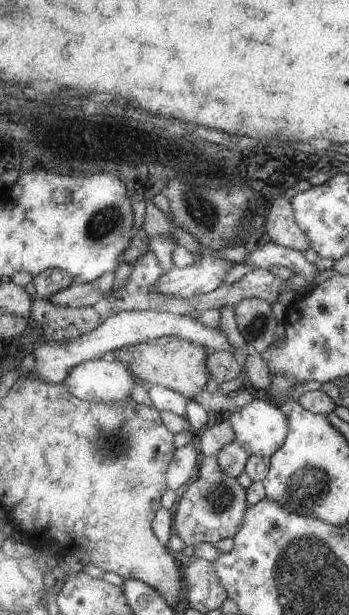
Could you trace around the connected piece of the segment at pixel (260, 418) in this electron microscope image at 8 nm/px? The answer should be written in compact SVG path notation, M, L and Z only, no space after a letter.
M261 394L256 401L246 405L242 411L233 413L229 421L236 431L236 439L250 455L274 457L290 433L290 421L286 413Z

